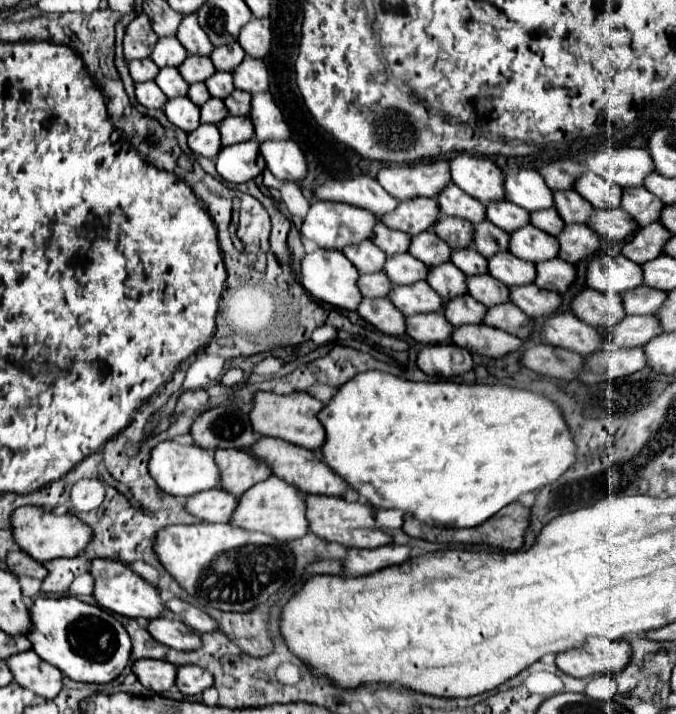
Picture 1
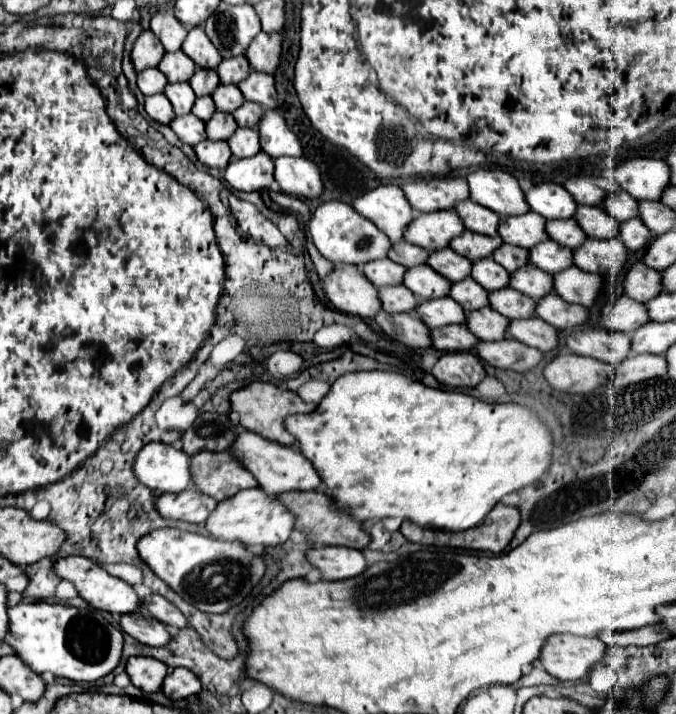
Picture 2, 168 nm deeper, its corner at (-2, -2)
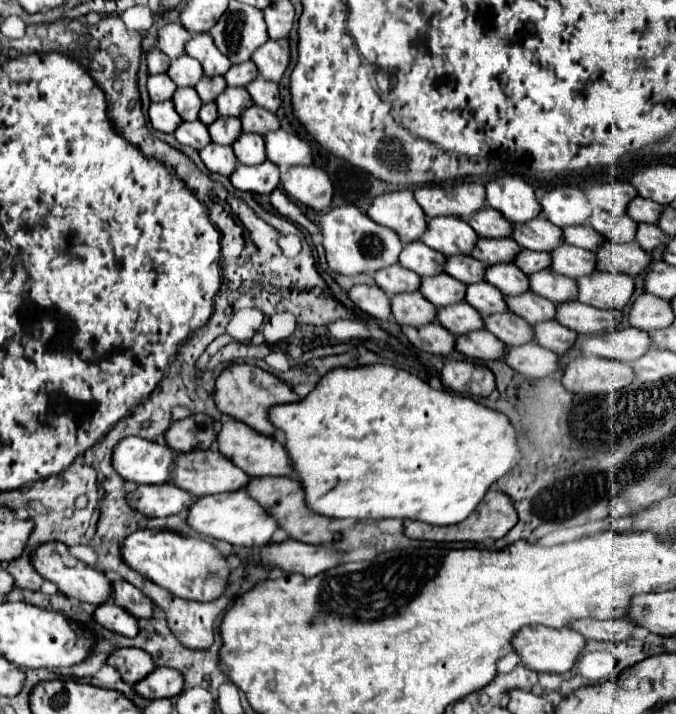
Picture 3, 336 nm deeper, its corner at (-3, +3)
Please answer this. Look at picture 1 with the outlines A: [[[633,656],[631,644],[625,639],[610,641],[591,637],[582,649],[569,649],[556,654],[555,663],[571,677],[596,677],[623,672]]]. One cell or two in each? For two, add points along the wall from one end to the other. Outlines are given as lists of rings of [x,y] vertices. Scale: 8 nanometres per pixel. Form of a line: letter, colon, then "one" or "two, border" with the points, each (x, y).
A: one

